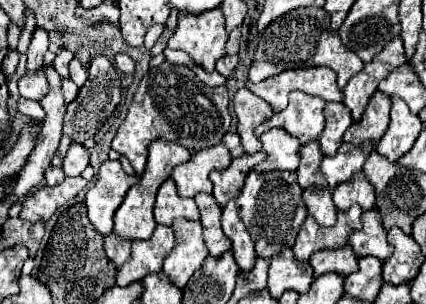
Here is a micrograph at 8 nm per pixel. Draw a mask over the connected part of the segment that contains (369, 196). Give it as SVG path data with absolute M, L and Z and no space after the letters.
M357 173L353 181L345 181L333 189L333 203L339 211L349 209L353 203L361 205L363 211L369 211L375 207L375 191L365 179L365 175Z

